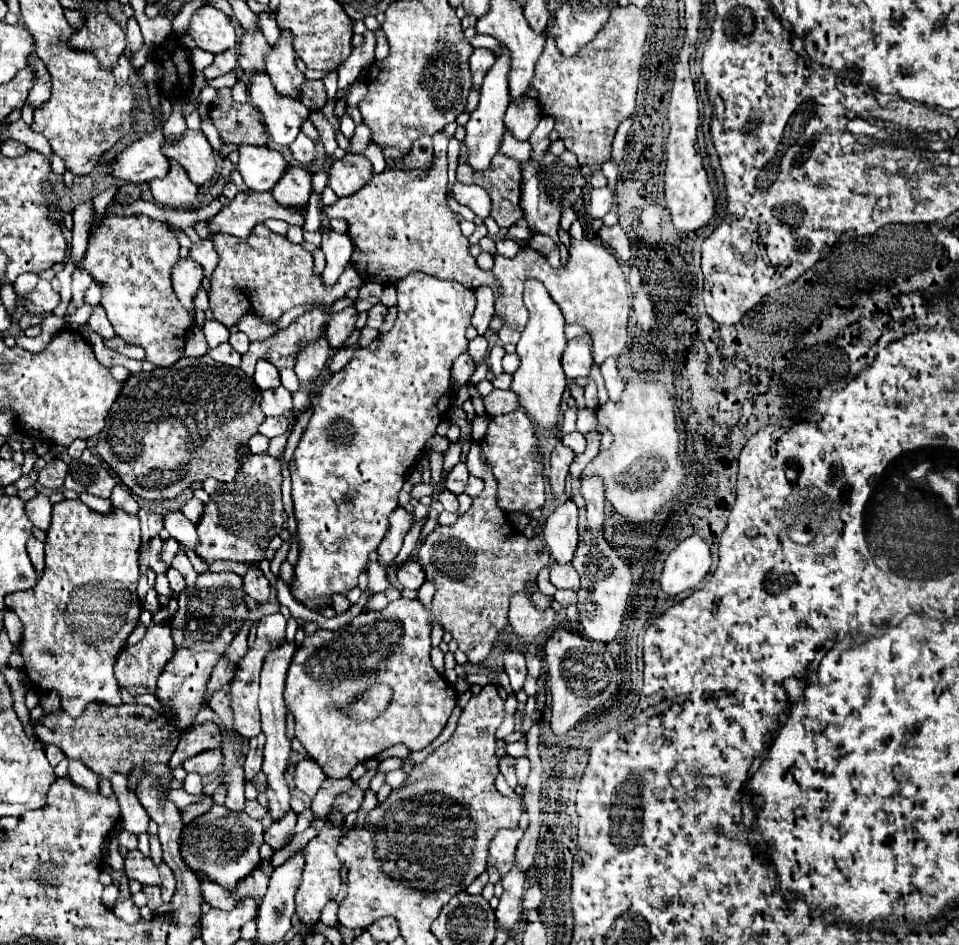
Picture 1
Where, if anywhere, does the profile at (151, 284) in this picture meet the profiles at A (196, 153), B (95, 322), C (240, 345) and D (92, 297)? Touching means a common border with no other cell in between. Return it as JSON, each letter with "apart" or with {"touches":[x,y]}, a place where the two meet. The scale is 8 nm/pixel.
{"A":"apart","B":{"touches":[109,319]},"C":"apart","D":{"touches":[102,289]}}

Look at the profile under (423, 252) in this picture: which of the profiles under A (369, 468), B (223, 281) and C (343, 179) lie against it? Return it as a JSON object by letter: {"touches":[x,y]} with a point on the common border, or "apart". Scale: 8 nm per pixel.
{"A":{"touches":[437,278]},"B":{"touches":[357,272]},"C":{"touches":[359,189]}}

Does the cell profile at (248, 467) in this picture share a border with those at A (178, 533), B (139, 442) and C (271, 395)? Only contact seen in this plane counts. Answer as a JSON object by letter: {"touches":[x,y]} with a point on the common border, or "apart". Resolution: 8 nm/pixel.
{"A":{"touches":[197,536]},"B":{"touches":[236,472]},"C":"apart"}

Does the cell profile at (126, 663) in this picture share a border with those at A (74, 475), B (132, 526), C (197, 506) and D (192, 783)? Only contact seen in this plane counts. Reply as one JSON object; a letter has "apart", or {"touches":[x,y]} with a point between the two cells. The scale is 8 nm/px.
{"A":"apart","B":{"touches":[114,666]},"C":"apart","D":"apart"}

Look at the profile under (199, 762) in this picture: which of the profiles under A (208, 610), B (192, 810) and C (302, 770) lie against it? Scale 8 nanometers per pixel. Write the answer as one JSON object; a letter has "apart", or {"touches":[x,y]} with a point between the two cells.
{"A":"apart","B":"apart","C":"apart"}

